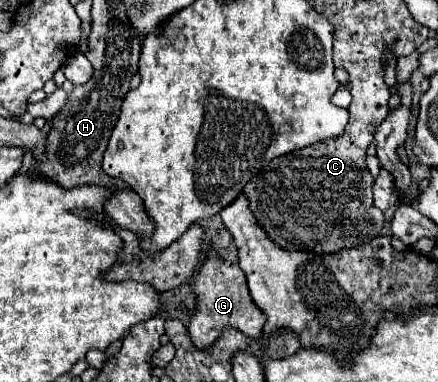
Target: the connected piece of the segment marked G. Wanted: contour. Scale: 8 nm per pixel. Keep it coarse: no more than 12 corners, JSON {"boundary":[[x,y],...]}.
{"boundary":[[227,230],[193,282],[189,334],[211,348],[225,326],[261,340],[267,318],[251,300]]}

